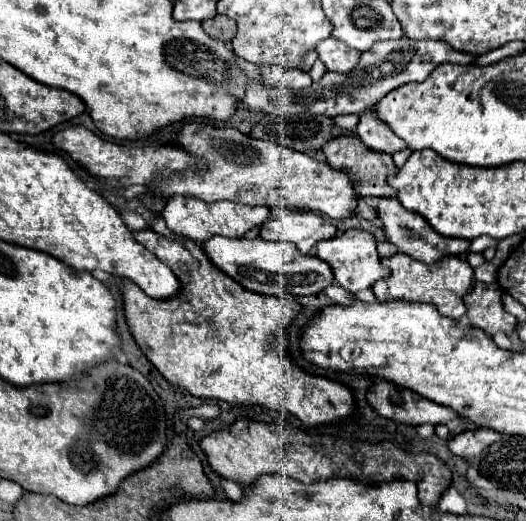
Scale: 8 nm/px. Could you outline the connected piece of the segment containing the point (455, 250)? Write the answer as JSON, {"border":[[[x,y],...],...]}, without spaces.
{"border":[[[381,199],[379,201],[379,217],[383,221],[387,241],[391,241],[401,253],[407,253],[413,259],[419,259],[421,263],[435,263],[445,255],[461,255],[471,245],[465,239],[443,239],[443,235],[439,235],[421,215],[407,211],[397,199]]]}

